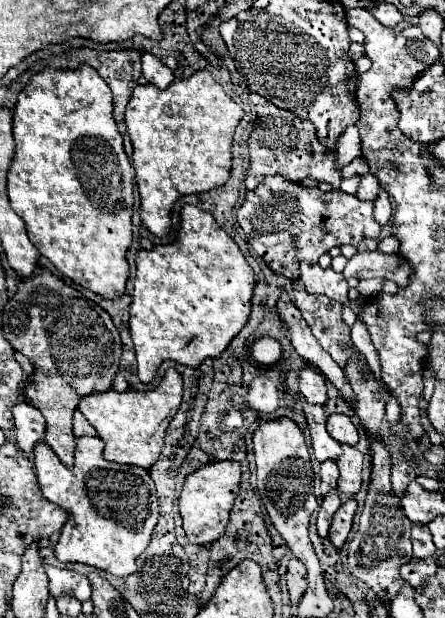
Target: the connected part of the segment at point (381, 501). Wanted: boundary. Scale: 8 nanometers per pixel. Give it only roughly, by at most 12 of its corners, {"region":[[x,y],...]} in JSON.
{"region":[[382,438],[348,570],[390,602],[404,584],[412,522]]}

